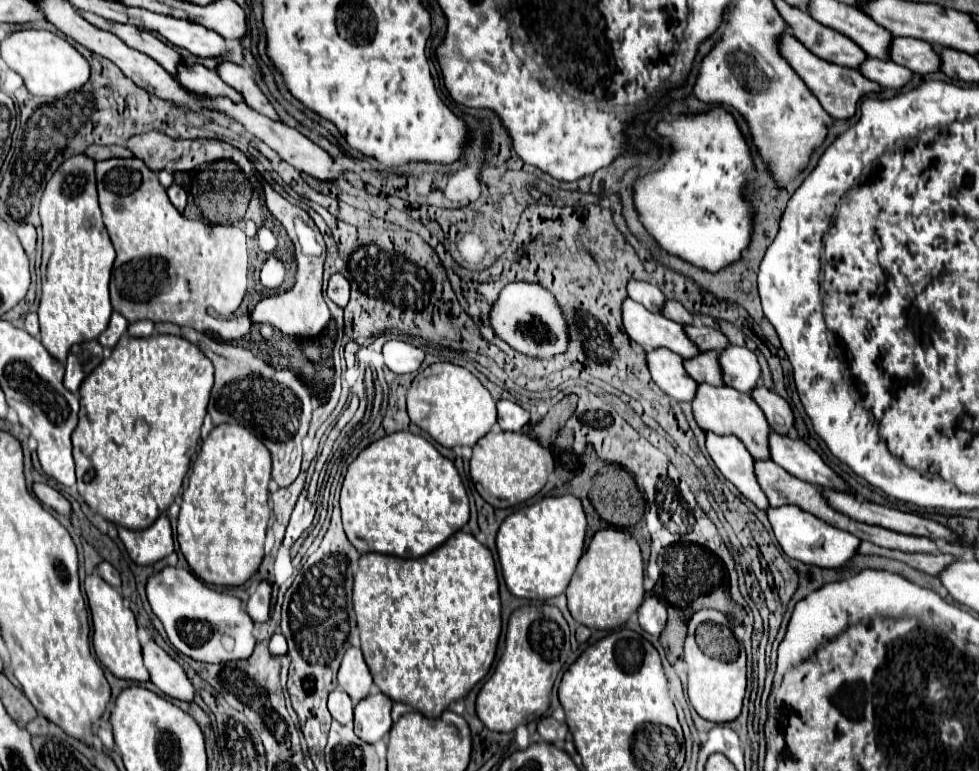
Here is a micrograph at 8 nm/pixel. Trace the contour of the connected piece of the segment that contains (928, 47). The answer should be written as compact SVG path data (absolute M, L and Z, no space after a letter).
M892 38L888 56L892 62L918 74L938 72L940 68L940 58L934 46L916 38Z

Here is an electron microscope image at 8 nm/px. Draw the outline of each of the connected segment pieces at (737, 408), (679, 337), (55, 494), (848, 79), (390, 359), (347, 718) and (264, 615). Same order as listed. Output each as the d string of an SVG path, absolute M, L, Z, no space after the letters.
M698 384L696 388L696 398L690 402L692 412L694 412L694 420L698 422L698 426L704 432L716 432L716 434L734 434L736 438L740 438L740 442L746 446L746 450L758 458L770 458L768 454L768 432L770 426L762 414L762 410L758 408L758 404L748 396L742 394L734 388L728 386L708 386L708 384Z
M626 298L622 304L622 322L624 330L630 334L634 342L638 342L644 350L652 350L656 346L668 348L682 358L692 358L700 350L688 340L684 328L662 314L652 314L638 302Z
M34 484L34 494L40 498L42 504L54 508L58 514L70 518L72 516L72 504L54 488L50 488L48 484Z
M784 32L780 36L780 56L784 56L786 62L790 62L792 70L804 80L804 84L808 86L808 90L812 90L812 94L820 100L822 108L832 116L832 118L850 118L856 112L856 104L862 96L870 94L870 92L878 92L880 86L868 78L864 78L860 72L852 70L852 68L844 68L838 64L830 64L818 56L814 56L810 50L806 50L796 38L792 38L792 34Z
M390 340L384 344L384 362L394 374L416 372L424 360L424 352L414 344L402 340Z
M334 690L328 698L328 710L340 724L352 724L352 700L346 692Z
M268 582L258 584L258 588L254 590L254 594L246 604L246 612L254 624L266 622L270 618L270 584Z

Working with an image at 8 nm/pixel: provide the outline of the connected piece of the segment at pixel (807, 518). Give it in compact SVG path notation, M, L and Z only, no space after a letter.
M770 506L766 514L784 554L804 564L814 564L820 568L840 568L846 560L850 560L856 554L856 548L860 544L860 540L854 534L836 530L834 526L818 520L816 516L804 514L804 510L796 510L796 506L782 506L782 508Z

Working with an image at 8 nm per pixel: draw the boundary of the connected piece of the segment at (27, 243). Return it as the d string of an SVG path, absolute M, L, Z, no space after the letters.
M24 224L18 228L18 238L26 250L28 256L32 256L36 252L36 228L32 224Z

